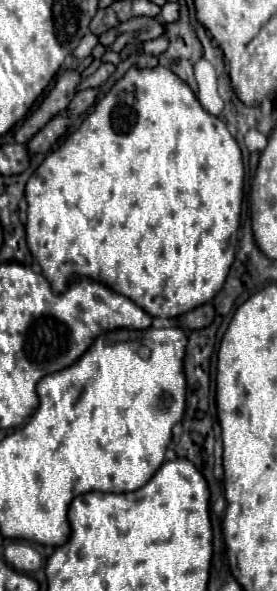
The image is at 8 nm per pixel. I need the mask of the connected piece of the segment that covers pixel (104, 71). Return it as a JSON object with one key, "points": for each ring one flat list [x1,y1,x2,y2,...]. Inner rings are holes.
{"points":[[101,64,99,68,97,68,97,72,93,74,93,76,89,76,89,78,82,79,81,83,78,86,78,90,87,89,87,86,101,86,111,74,113,74,113,70,115,70,115,66,113,64]]}

